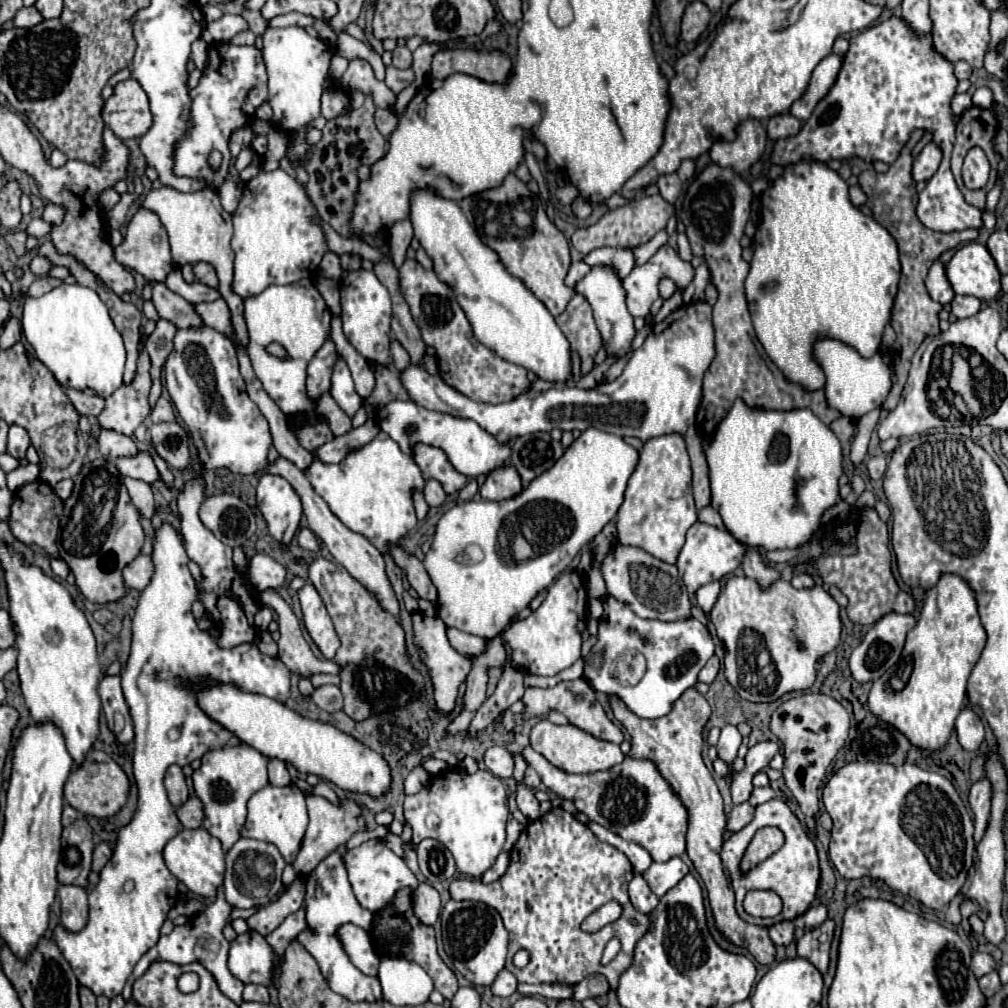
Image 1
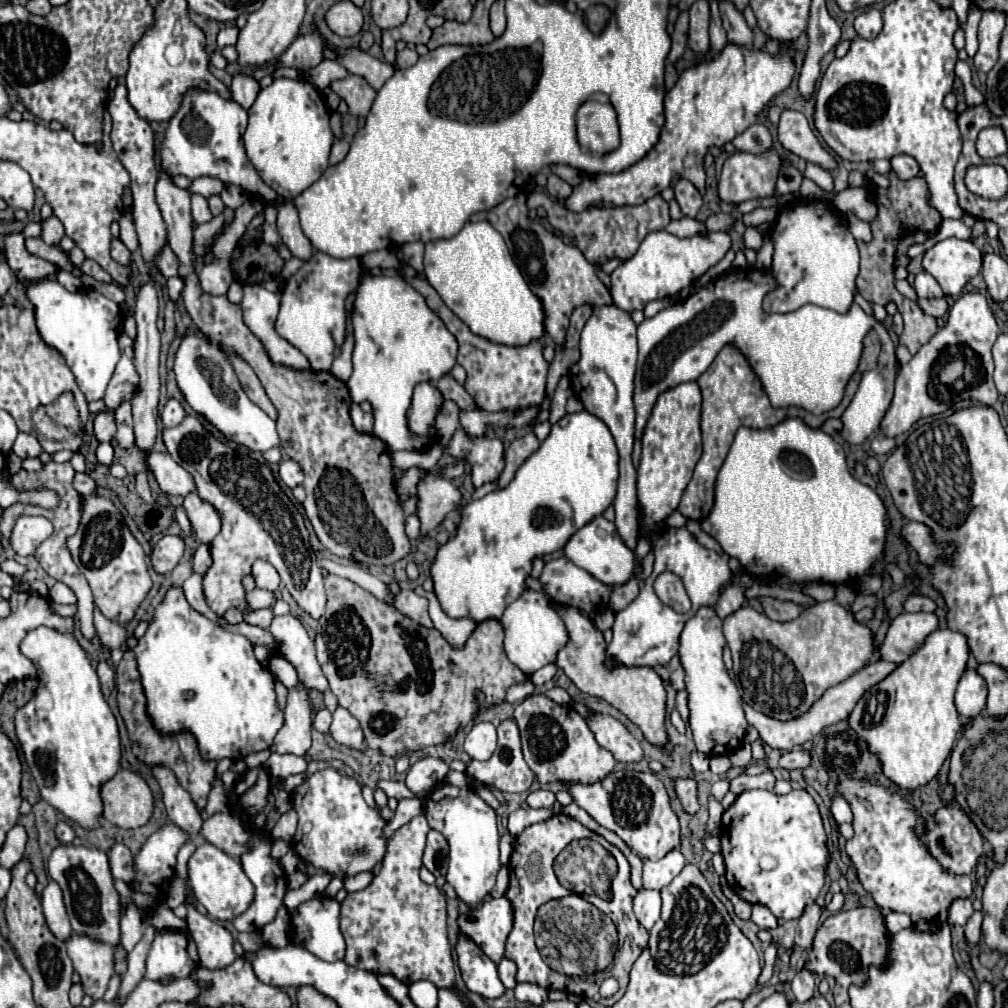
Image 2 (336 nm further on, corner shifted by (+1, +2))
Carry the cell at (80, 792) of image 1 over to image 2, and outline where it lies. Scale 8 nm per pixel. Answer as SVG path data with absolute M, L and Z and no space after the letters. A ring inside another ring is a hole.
M119 770L101 786L103 818L119 828L139 828L153 812L153 796L147 782L129 770Z

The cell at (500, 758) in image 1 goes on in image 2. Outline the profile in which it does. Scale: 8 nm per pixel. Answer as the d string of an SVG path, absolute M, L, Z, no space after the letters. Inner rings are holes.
M491 722L475 724L465 738L465 752L473 760L489 760L497 748L497 732Z

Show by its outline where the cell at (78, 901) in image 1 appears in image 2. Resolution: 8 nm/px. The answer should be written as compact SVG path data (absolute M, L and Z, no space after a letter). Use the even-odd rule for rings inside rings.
M71 932L65 946L69 958L73 960L75 972L81 976L85 994L93 1000L101 1000L109 978L113 976L113 948L77 932Z

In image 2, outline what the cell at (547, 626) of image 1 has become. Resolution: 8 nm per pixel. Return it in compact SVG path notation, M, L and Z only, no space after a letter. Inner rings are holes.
M527 588L513 604L509 604L509 608L501 618L501 624L505 628L507 658L527 676L555 662L559 650L569 642L569 634L561 616L557 614L557 606L551 598L545 596L543 590Z

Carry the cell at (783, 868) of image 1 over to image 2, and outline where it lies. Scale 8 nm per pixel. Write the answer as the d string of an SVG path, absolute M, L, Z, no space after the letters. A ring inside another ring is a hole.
M747 790L737 796L737 800L725 810L721 820L721 852L725 858L725 878L739 894L739 898L749 904L767 906L777 918L795 920L801 916L803 908L811 904L825 882L827 866L827 834L817 810L817 804L805 790L791 790L785 796L771 794L767 790Z

